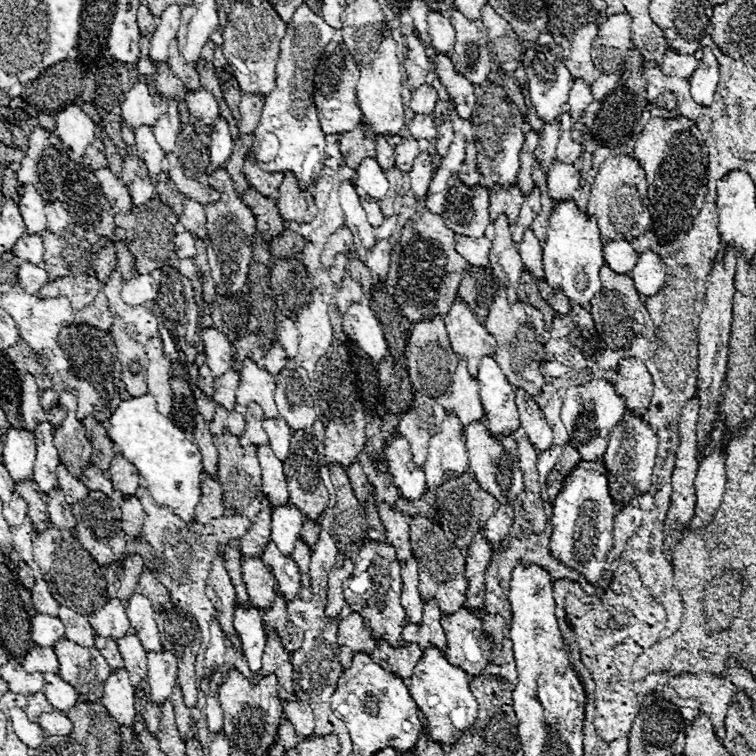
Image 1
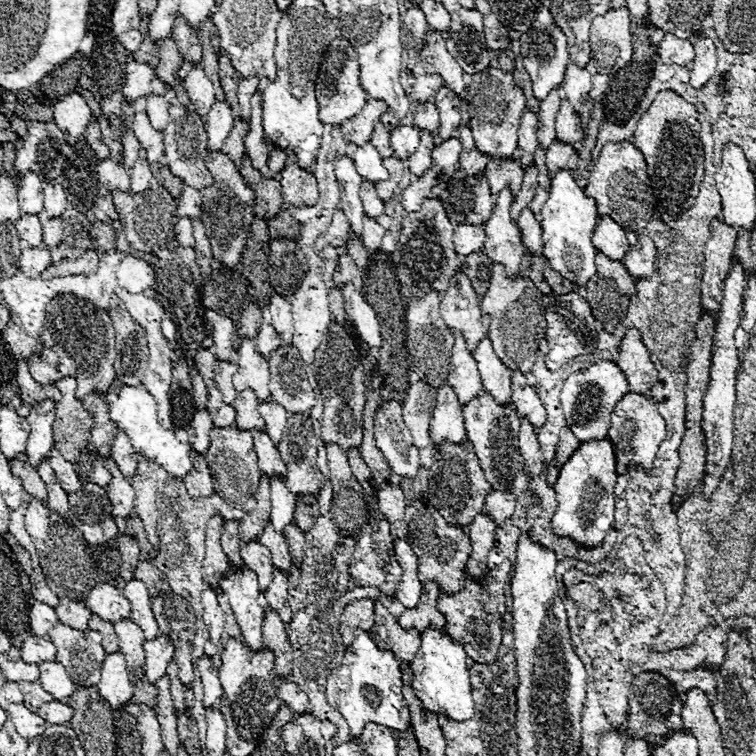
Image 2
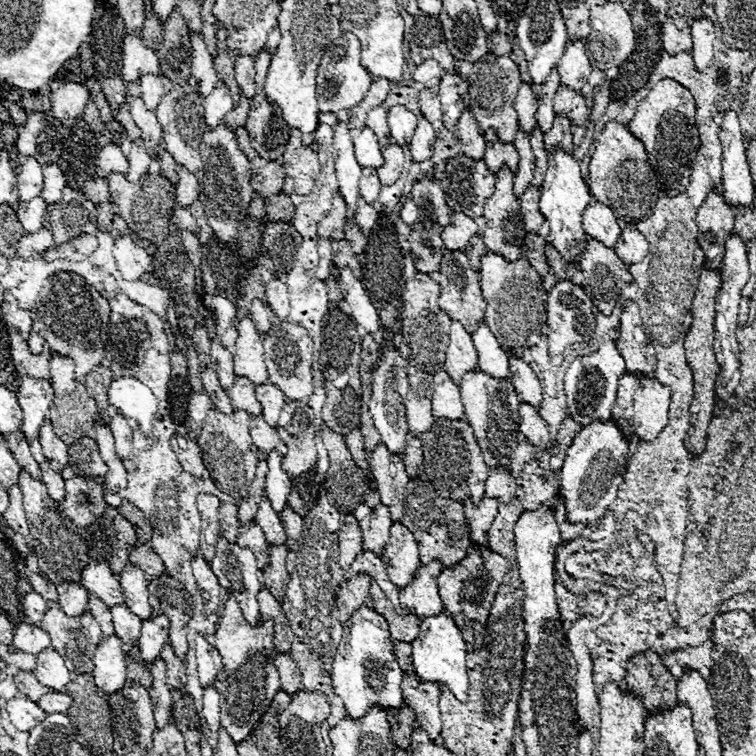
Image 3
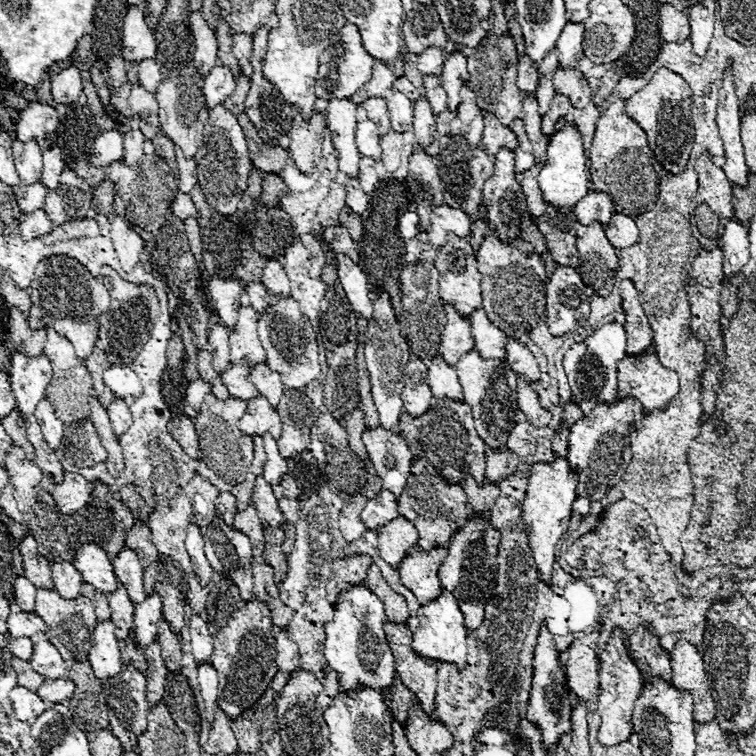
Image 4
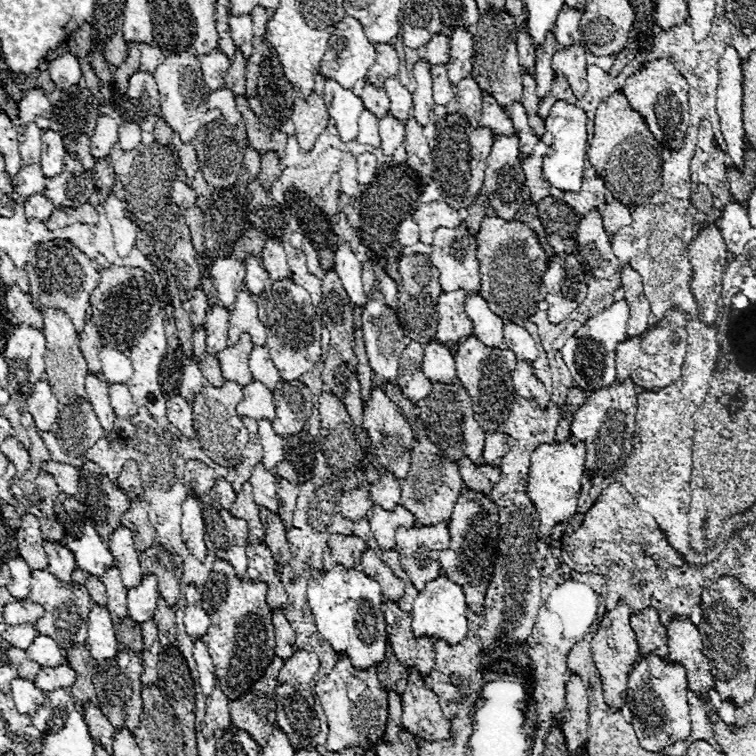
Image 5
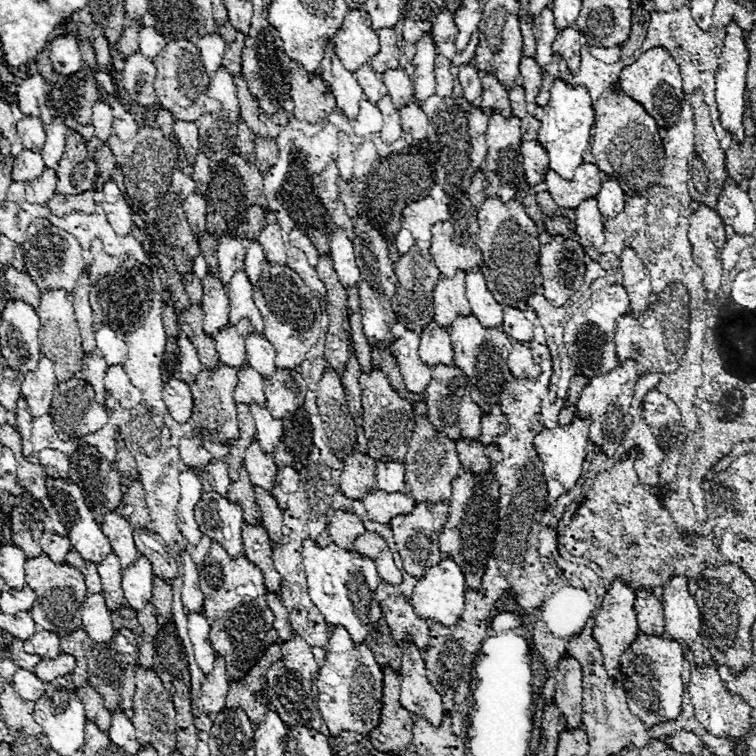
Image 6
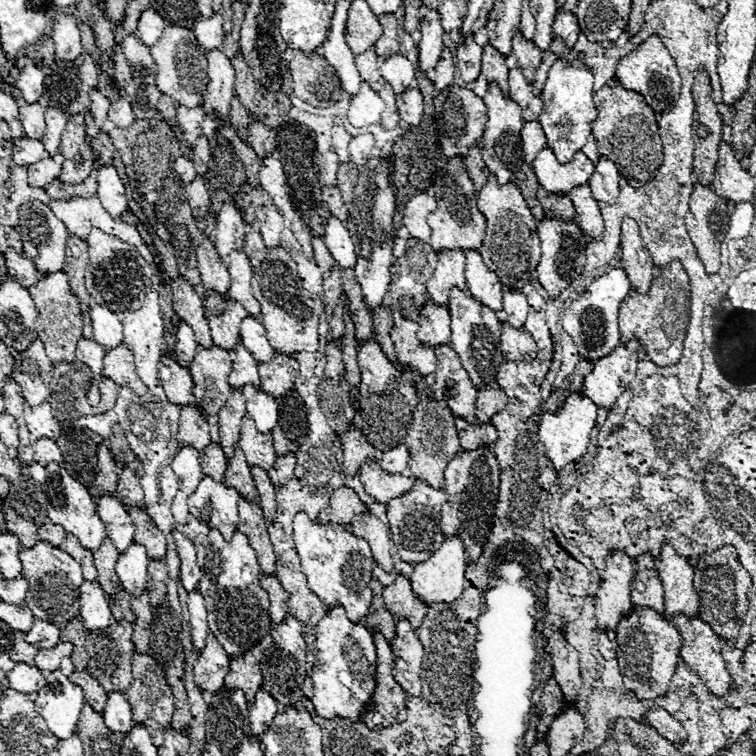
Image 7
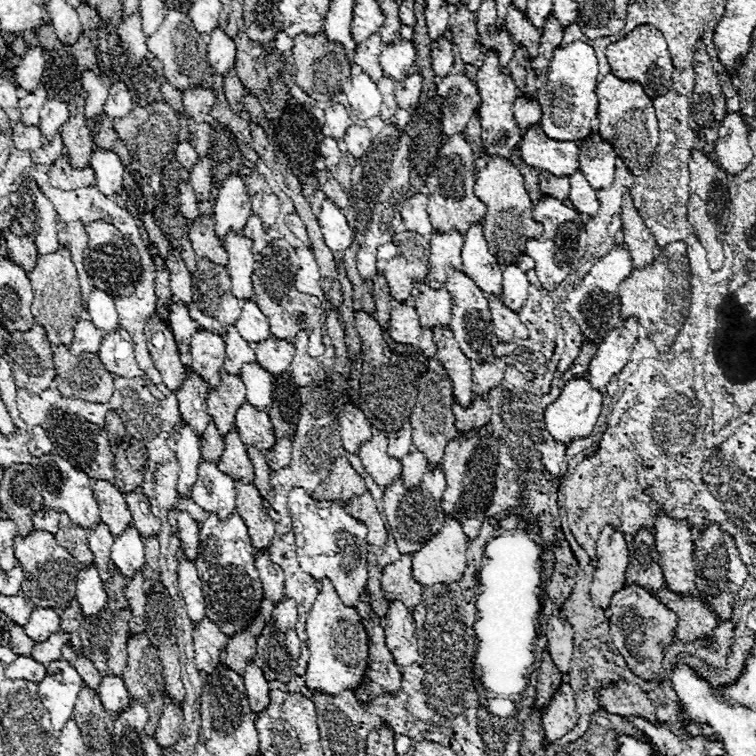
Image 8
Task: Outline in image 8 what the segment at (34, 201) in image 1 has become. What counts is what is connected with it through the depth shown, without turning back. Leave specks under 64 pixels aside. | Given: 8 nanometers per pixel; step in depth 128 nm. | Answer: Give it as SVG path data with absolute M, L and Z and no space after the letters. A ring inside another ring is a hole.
M36 88L34 92L28 92L24 98L20 98L20 112L22 112L24 124L30 124L30 126L40 124L40 110L44 100L46 100L44 88Z

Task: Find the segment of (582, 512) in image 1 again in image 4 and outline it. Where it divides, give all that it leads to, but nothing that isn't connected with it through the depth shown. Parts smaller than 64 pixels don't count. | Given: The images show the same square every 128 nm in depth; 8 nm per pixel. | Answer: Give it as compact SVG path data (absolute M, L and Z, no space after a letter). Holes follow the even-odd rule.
M626 396L622 402L596 404L590 414L580 418L570 428L570 444L568 444L568 462L578 470L578 496L586 496L590 500L600 500L608 494L612 486L618 484L626 466L630 464L630 434L634 426L634 416L638 400ZM628 446L628 454L622 454Z

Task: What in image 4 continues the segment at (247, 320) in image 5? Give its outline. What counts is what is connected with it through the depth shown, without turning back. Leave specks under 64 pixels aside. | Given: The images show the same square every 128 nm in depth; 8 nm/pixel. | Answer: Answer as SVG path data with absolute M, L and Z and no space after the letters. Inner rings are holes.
M240 306L238 322L230 332L230 348L230 360L234 364L242 358L248 358L252 364L266 360L266 352L258 338L258 312L252 306Z

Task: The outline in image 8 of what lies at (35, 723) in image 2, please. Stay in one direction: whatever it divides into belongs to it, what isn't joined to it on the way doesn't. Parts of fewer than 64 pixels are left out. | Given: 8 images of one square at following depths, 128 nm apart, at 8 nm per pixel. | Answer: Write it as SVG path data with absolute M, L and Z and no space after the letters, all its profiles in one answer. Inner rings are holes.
M18 656L12 664L8 664L4 668L4 674L12 680L22 678L22 680L30 680L30 682L40 682L46 674L44 664L40 664L38 660L30 658L30 656Z

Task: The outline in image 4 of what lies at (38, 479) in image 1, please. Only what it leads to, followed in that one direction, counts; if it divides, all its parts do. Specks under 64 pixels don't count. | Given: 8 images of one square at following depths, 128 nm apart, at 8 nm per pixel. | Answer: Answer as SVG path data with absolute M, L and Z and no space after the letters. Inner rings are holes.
M14 352L10 360L10 384L12 394L16 398L20 414L26 418L34 414L38 402L46 396L46 386L50 382L50 360L42 352L40 356L28 356L22 352Z

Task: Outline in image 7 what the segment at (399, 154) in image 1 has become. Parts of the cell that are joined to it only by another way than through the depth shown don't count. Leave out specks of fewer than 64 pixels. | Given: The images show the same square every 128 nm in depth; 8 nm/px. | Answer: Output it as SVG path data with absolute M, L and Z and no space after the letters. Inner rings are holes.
M394 54L386 58L380 64L380 72L384 80L394 88L396 94L402 94L410 86L418 86L418 80L414 76L414 64L402 54Z

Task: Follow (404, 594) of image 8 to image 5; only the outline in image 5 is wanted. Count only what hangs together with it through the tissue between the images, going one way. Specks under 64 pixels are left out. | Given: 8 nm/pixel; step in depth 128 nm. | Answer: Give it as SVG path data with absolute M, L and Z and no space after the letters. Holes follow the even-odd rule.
M382 602L382 614L386 620L388 642L398 656L398 660L410 668L416 666L424 676L434 668L434 646L428 636L416 638L412 632L412 618L408 612L400 610L394 602Z

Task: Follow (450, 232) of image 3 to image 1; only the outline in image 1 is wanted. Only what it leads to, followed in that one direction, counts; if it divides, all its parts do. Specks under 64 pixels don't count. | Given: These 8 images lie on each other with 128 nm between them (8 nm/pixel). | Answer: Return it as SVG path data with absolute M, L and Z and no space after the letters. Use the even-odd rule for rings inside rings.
M458 236L456 240L458 254L472 266L486 266L490 258L490 238L470 238L470 236Z

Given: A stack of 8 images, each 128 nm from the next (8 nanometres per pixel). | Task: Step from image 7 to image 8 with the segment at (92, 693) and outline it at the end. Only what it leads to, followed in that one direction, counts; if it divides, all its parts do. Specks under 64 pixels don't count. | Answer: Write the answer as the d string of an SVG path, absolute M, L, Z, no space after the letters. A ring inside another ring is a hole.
M62 646L62 658L64 660L68 660L74 668L76 668L76 672L82 676L82 680L90 686L90 690L94 690L94 692L98 692L98 686L100 686L100 678L102 678L102 674L96 670L96 666L84 656L84 654L78 654L72 646Z

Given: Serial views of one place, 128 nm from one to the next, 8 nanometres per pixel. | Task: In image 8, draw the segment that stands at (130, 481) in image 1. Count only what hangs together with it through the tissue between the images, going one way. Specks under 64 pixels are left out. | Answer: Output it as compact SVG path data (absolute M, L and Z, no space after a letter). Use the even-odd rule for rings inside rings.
M116 328L114 332L108 332L104 336L98 356L112 374L128 376L128 378L144 374L134 360L134 344L124 328Z

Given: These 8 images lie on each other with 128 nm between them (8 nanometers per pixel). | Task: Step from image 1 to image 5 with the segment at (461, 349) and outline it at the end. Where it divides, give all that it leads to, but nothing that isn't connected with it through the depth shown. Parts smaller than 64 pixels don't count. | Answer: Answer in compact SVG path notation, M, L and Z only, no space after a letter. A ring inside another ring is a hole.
M458 224L458 228L438 228L434 232L434 244L430 260L440 272L440 286L444 292L452 292L462 288L468 294L480 290L480 264L476 258L476 236L466 228L466 224Z

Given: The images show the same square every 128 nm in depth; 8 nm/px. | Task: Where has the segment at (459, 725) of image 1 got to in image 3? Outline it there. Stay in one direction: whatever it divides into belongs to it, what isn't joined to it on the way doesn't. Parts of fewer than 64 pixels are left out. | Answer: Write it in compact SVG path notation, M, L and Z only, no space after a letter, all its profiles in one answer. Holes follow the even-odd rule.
M448 610L438 616L426 616L420 620L420 636L412 642L412 664L422 680L440 682L452 690L452 694L464 702L468 698L468 676L466 676L466 640L462 638L454 618Z

